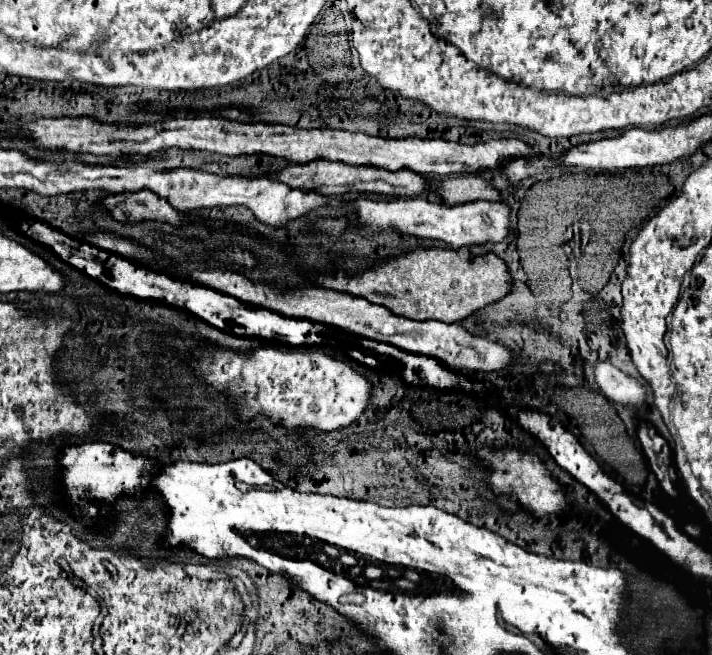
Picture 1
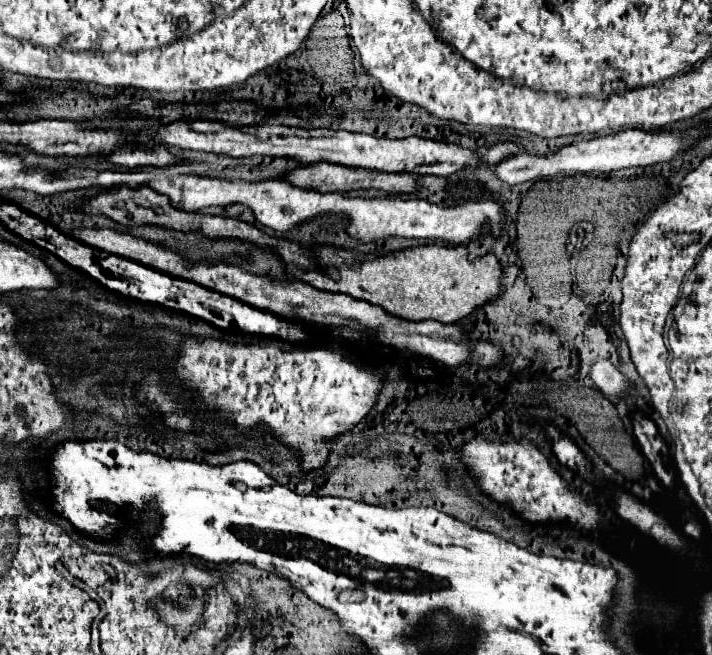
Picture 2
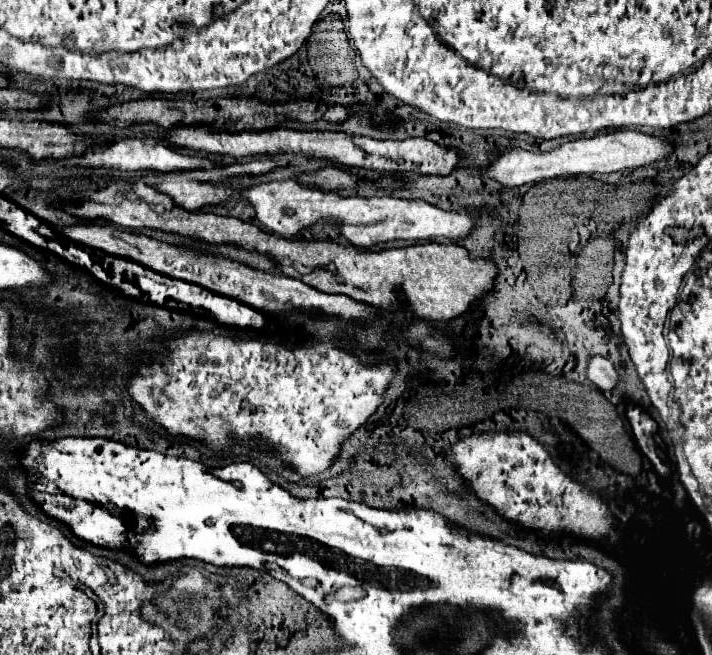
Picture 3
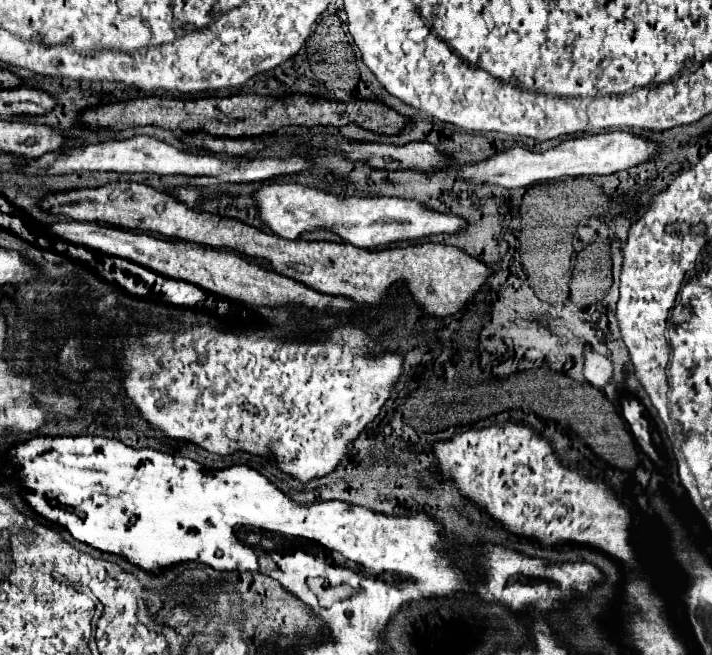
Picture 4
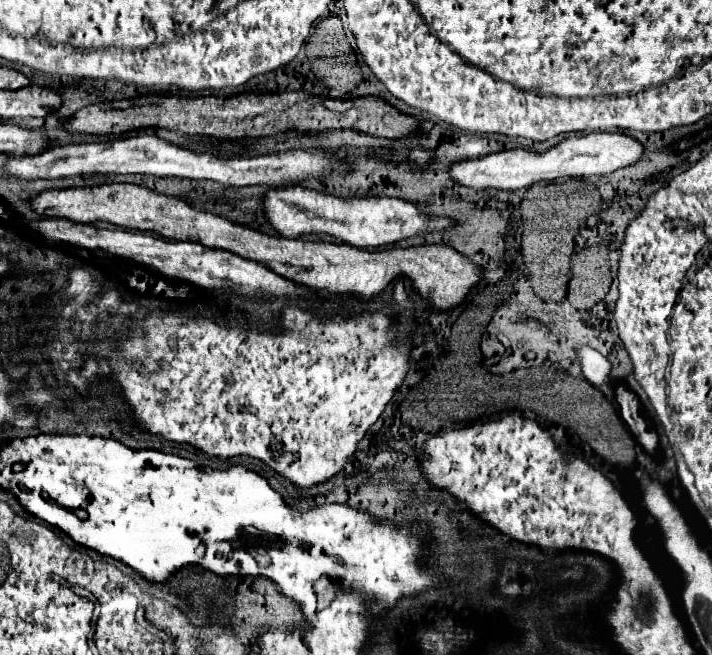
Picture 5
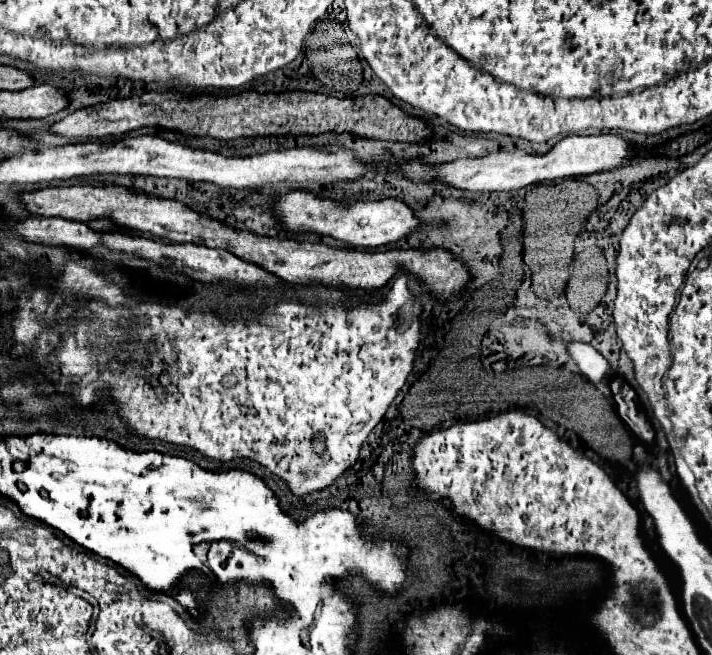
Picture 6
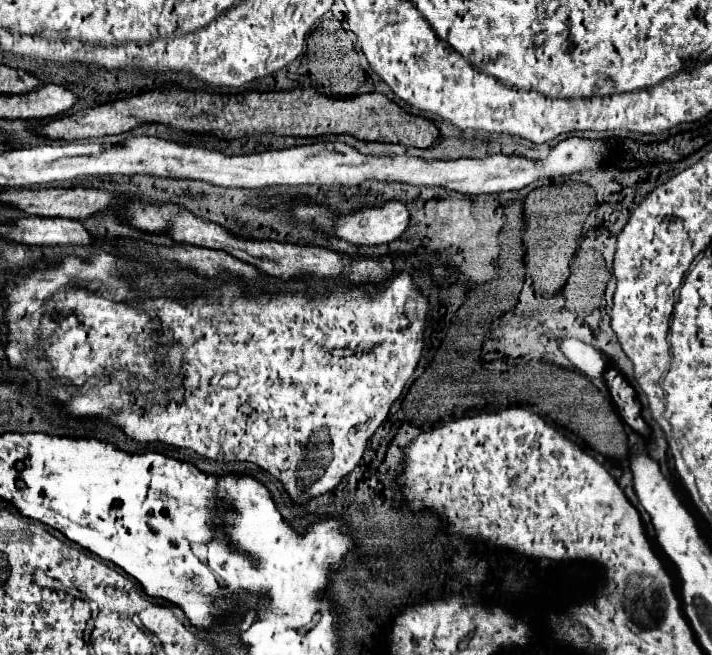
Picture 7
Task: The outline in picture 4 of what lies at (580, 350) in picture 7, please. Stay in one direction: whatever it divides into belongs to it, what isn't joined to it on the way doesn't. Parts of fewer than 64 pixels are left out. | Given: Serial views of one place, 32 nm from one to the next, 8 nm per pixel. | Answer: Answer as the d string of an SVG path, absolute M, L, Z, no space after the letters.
M584 350L584 378L596 388L604 388L612 380L612 362L594 350Z

